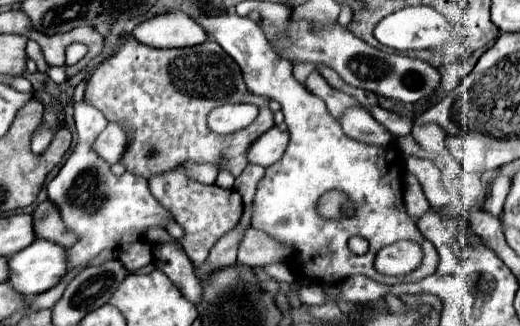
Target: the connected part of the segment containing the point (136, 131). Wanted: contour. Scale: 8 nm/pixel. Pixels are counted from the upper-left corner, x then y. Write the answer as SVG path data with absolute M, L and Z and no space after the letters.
M128 37L120 51L100 63L92 73L84 97L86 103L102 111L108 121L122 121L132 129L132 145L122 157L122 163L130 173L146 179L186 161L222 163L222 159L226 159L228 171L238 177L248 165L246 151L250 149L250 143L274 127L268 99L246 89L246 103L260 109L254 123L230 135L216 135L210 131L208 115L214 107L224 103L244 103L240 67L214 41L164 51L146 47Z

